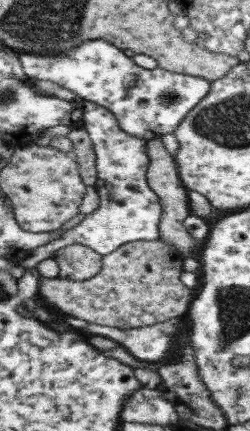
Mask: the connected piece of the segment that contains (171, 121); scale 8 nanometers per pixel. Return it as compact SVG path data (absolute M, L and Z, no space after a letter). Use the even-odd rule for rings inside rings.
M86 40L54 55L18 53L18 59L23 72L31 79L51 80L78 94L81 101L89 101L110 110L121 125L121 130L147 141L174 133L187 113L211 89L211 81L201 77L169 72L159 66L153 70L137 66L120 48L105 40Z

